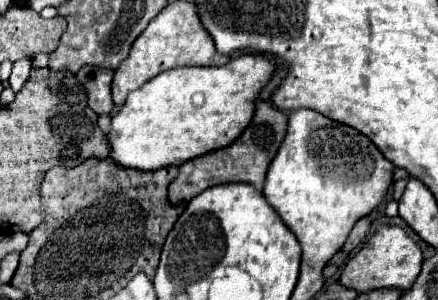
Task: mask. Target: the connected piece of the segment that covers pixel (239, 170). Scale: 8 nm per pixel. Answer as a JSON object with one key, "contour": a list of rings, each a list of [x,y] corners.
{"contour":[[[258,102],[256,114],[254,114],[250,126],[244,130],[244,134],[234,144],[214,150],[210,154],[204,154],[200,158],[188,160],[180,166],[178,178],[168,188],[170,204],[182,204],[182,202],[188,204],[190,198],[198,196],[206,188],[218,186],[218,184],[228,184],[228,182],[244,182],[244,184],[252,184],[254,188],[262,190],[268,166],[274,160],[274,156],[286,136],[286,128],[288,128],[288,118],[284,112],[272,108],[266,102]]]}

